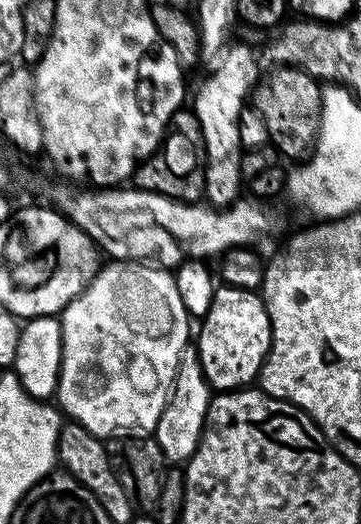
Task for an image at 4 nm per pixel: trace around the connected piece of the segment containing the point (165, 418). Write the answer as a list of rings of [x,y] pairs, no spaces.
[[[185,349],[179,358],[179,368],[175,374],[175,383],[171,387],[171,394],[157,421],[153,438],[159,442],[159,448],[168,464],[186,464],[192,453],[197,449],[199,439],[203,435],[203,422],[207,420],[207,410],[213,398],[212,388],[199,364],[199,353],[195,349]]]

